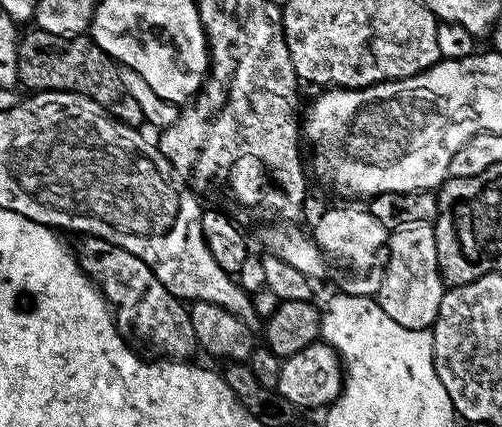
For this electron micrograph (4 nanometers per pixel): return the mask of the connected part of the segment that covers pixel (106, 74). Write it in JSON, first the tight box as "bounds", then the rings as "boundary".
{"bounds":[18,29,143,128],"boundary":[[[31,29],[21,36],[18,45],[18,83],[31,92],[71,91],[92,97],[115,119],[137,128],[143,122],[140,107],[120,79],[119,64],[86,35],[57,35]]]}

